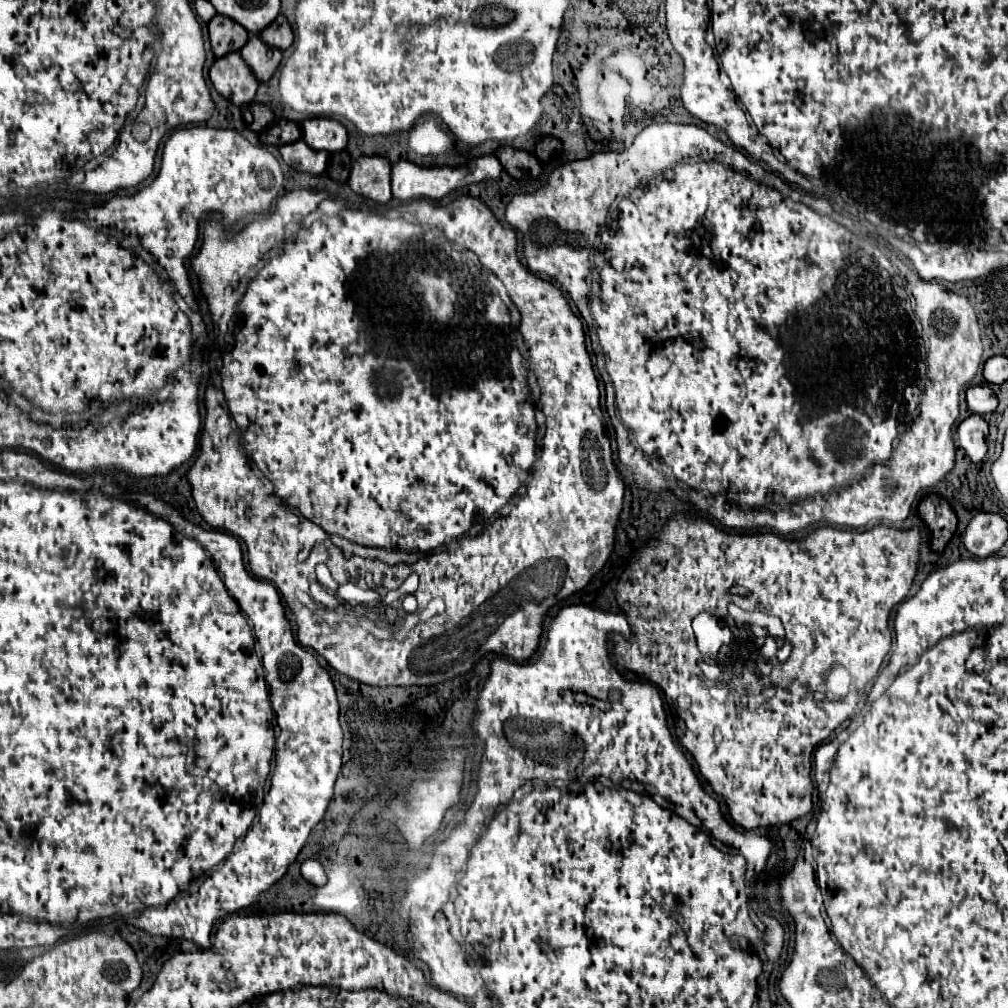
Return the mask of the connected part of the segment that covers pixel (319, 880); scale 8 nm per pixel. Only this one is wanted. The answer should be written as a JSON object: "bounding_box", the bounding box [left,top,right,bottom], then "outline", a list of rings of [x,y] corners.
{"bounding_box":[300,859,328,885],"outline":[[[308,859],[308,861],[304,861],[300,871],[302,871],[302,877],[304,877],[306,881],[310,881],[312,885],[324,885],[324,883],[328,881],[328,877],[326,877],[322,865],[320,865],[316,859]]]}

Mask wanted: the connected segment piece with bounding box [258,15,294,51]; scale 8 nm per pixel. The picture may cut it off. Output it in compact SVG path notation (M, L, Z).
M278 15L278 17L274 19L274 25L268 25L268 27L266 27L262 33L258 33L258 35L260 35L260 39L262 39L268 47L274 47L274 49L280 49L280 51L288 49L288 47L292 45L292 41L294 41L292 29L290 29L286 17L282 17L282 15Z

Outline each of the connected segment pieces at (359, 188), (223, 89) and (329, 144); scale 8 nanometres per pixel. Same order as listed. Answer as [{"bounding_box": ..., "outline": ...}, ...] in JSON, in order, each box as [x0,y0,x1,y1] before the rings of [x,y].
[{"bounding_box":[350,157,390,205],"outline":[[[360,157],[350,171],[350,189],[376,203],[386,205],[390,193],[390,163],[384,157]]]},{"bounding_box":[210,53,258,107],"outline":[[[228,53],[226,57],[216,59],[210,67],[210,79],[214,89],[236,107],[244,107],[254,101],[258,81],[242,61],[240,53]]]},{"bounding_box":[302,117,348,153],"outline":[[[314,117],[302,121],[302,139],[312,149],[328,153],[338,153],[346,149],[348,143],[344,125],[340,125],[336,119],[326,119],[326,117]]]}]

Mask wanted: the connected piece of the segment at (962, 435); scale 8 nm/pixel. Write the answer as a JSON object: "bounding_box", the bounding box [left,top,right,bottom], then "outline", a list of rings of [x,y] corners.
{"bounding_box":[958,415,988,463],"outline":[[[970,415],[958,425],[958,443],[972,463],[980,463],[988,451],[988,423],[980,415]]]}

